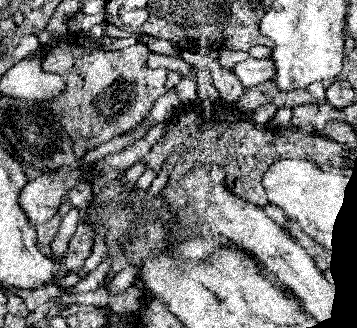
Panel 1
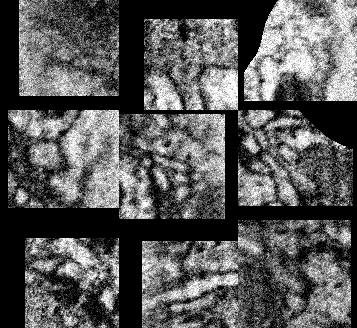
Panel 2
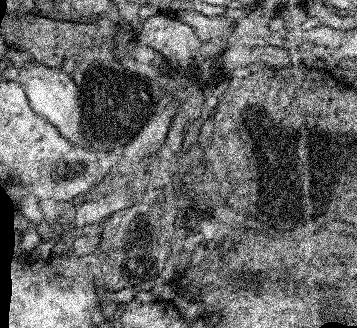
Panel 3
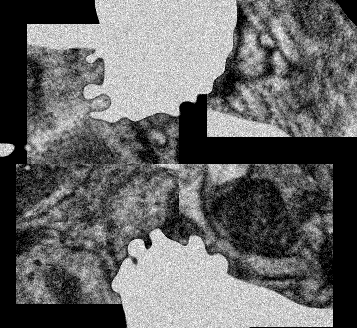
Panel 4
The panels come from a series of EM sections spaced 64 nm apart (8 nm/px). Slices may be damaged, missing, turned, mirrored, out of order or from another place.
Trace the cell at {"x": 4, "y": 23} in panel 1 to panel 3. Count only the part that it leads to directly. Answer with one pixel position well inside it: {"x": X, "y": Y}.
{"x": 77, "y": 6}

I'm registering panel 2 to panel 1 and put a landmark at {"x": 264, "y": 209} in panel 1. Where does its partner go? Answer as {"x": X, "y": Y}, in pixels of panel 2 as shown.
{"x": 183, "y": 87}

